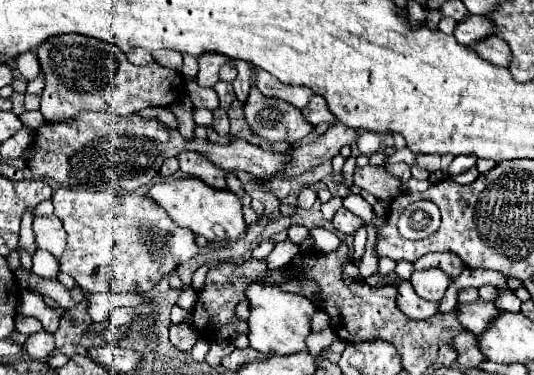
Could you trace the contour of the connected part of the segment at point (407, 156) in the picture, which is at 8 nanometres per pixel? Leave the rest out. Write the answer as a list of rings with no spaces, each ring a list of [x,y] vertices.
[[[404,147],[389,155],[388,158],[386,158],[385,164],[395,164],[399,162],[405,162],[409,166],[413,166],[416,164],[416,156],[408,147]]]

